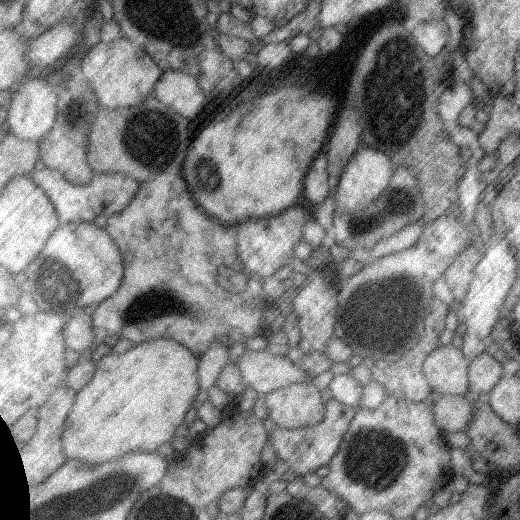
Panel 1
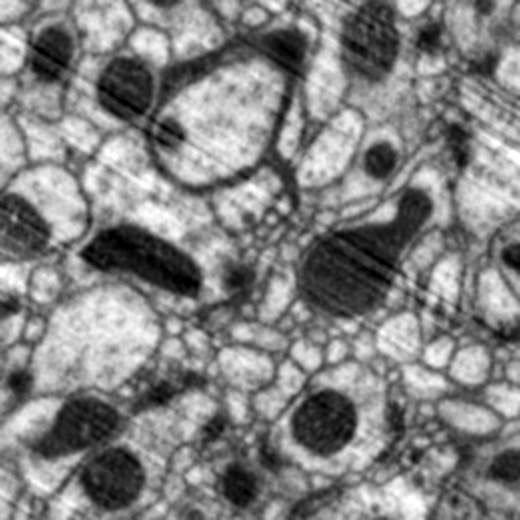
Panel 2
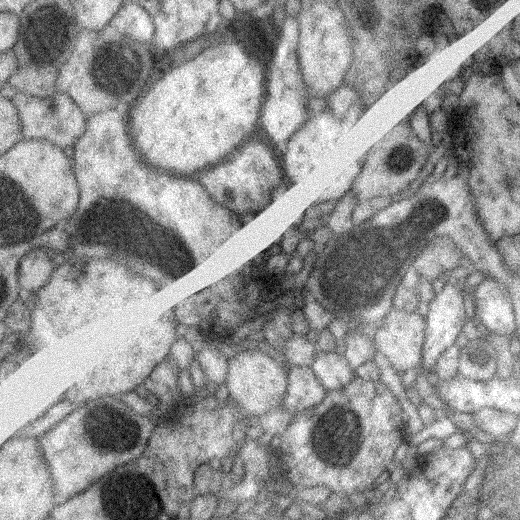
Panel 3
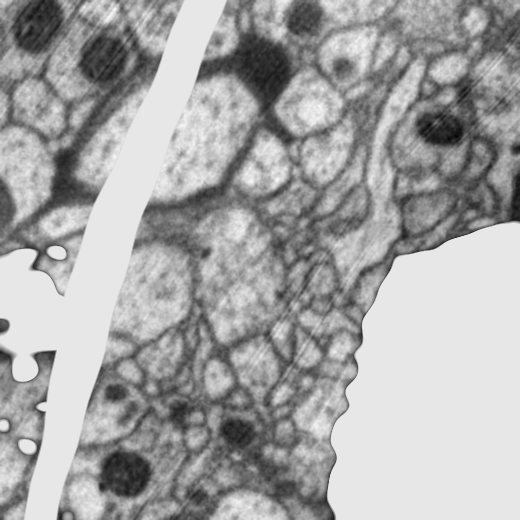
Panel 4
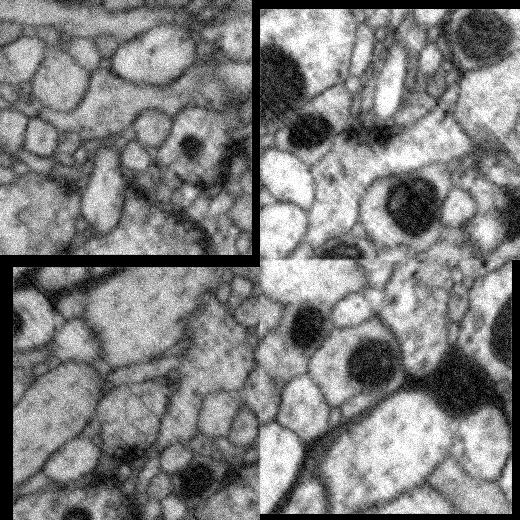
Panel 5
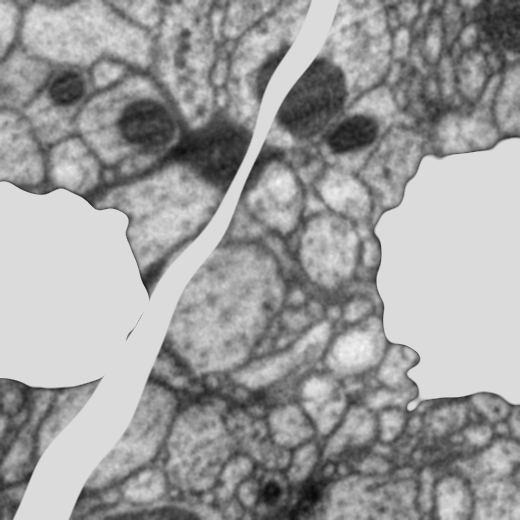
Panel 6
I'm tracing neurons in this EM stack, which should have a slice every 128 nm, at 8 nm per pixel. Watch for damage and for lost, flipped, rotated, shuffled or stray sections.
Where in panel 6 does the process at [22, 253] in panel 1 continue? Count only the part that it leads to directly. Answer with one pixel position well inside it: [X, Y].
[2, 153]

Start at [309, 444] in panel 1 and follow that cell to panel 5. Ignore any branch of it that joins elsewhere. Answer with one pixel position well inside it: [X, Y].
[259, 392]

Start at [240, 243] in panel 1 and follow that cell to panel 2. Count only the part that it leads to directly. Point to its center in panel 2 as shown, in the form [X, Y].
[239, 206]

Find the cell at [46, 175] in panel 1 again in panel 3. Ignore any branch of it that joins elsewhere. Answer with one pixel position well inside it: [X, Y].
[58, 120]

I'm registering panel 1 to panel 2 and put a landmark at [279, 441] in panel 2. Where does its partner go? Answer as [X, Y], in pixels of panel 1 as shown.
[332, 478]

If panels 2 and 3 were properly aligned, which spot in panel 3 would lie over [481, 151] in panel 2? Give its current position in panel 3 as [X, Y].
[489, 161]

